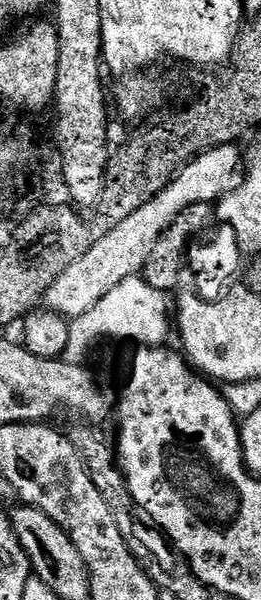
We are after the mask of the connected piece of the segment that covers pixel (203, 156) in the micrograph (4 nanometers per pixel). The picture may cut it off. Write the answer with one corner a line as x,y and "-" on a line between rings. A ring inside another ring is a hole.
236,144
224,145
208,149
200,153
189,165
184,165
181,172
173,178
171,184
162,191
154,193
139,206
127,219
123,219
83,259
75,259
55,283
45,292
43,301
48,312
60,314
65,319
83,315
99,301
111,287
128,277
140,274
145,267
145,260
153,250
154,245
164,236
165,230
177,220
177,216
192,205
208,206
225,196
239,181
239,170
243,165
243,153
237,150

